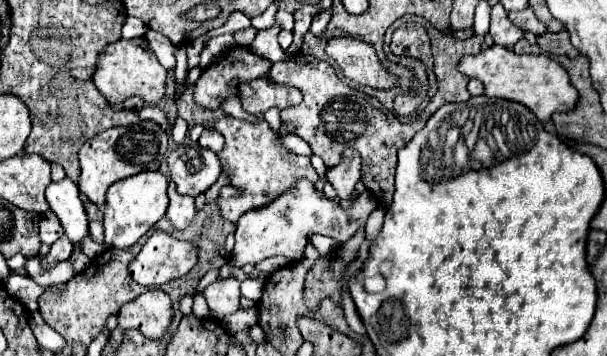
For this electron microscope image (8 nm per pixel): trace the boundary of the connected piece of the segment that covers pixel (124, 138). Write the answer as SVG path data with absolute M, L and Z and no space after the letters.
M140 121L136 125L126 127L112 127L98 133L90 141L86 141L80 149L80 177L78 177L80 195L84 195L98 207L104 207L106 189L114 181L126 179L140 171L156 171L166 151L168 151L168 135L152 121Z

